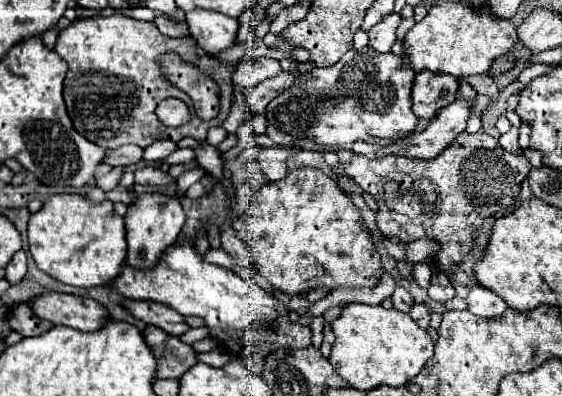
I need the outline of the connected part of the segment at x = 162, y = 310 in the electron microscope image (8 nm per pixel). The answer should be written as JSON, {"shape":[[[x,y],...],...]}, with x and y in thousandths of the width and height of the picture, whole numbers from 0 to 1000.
{"shape":[[[224,758],[221,773],[231,783],[235,798],[249,803],[260,818],[274,818],[274,823],[295,833],[299,843],[320,848],[320,843],[327,843],[327,838],[338,833],[338,823],[331,818],[327,798],[317,793],[313,783],[306,783],[295,768],[256,763],[256,758]]]}

